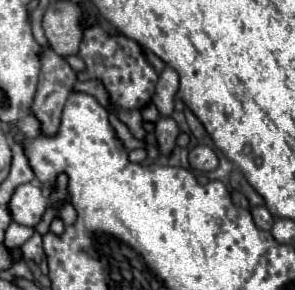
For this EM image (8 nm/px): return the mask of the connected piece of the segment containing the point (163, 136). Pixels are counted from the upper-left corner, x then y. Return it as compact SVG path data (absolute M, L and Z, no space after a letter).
M160 118L156 122L156 138L160 144L162 154L170 154L170 150L174 148L174 142L178 138L178 124L172 118Z

